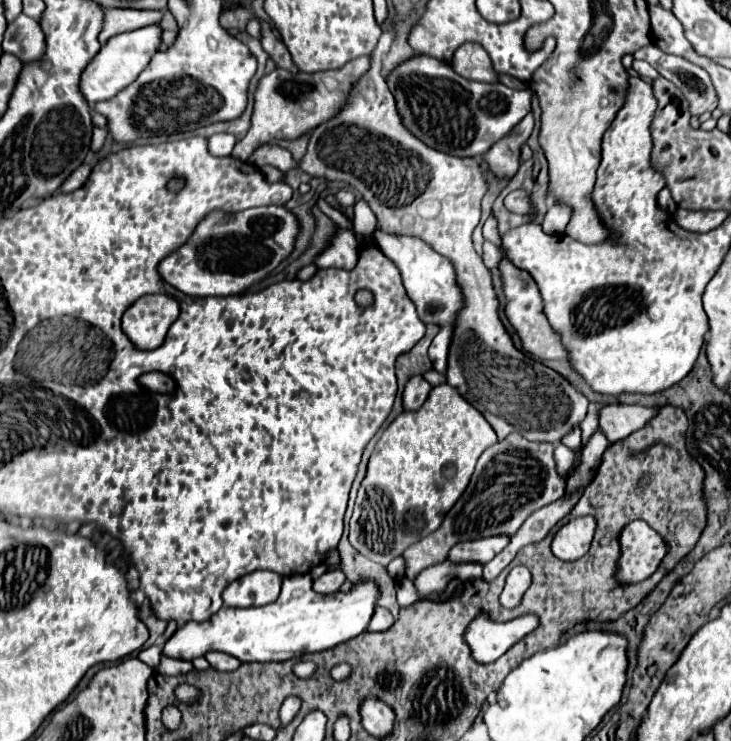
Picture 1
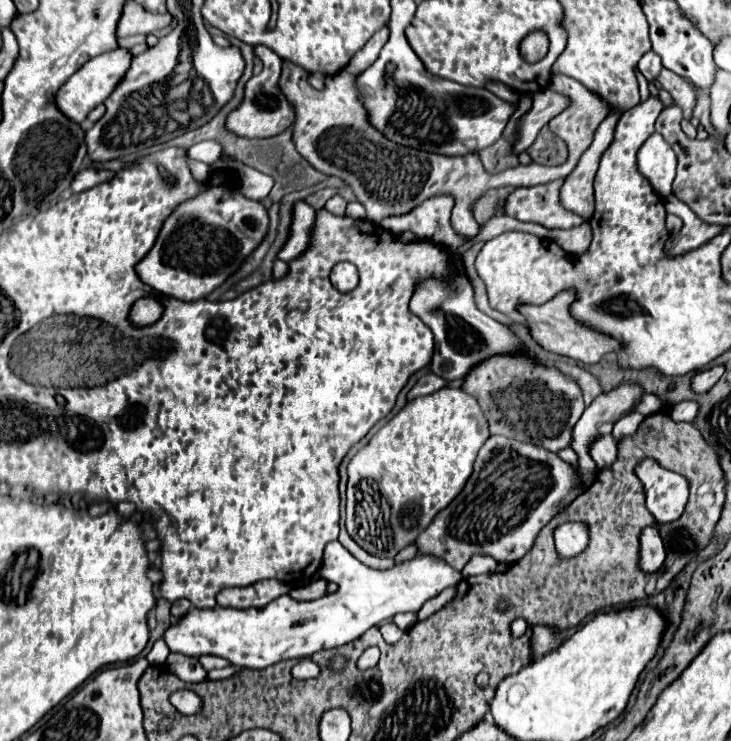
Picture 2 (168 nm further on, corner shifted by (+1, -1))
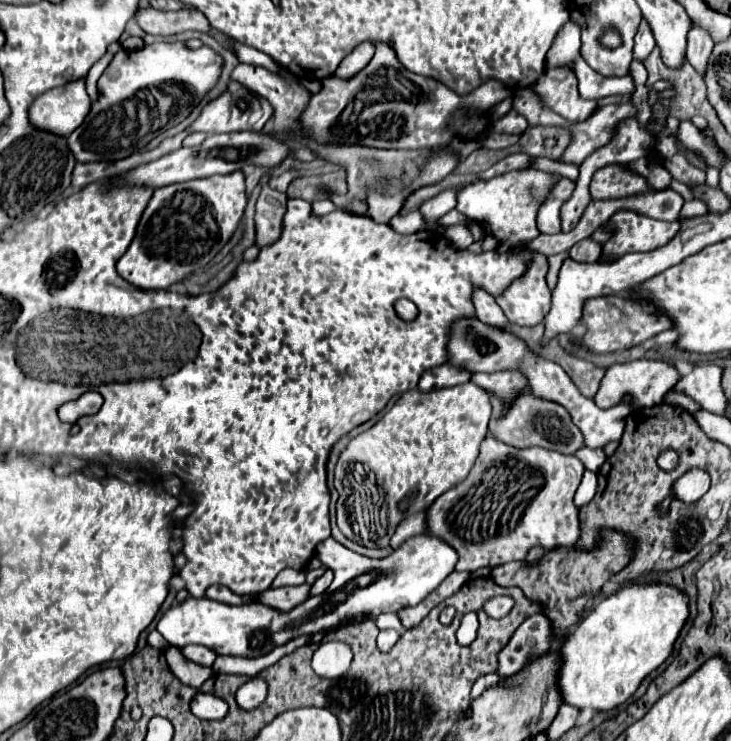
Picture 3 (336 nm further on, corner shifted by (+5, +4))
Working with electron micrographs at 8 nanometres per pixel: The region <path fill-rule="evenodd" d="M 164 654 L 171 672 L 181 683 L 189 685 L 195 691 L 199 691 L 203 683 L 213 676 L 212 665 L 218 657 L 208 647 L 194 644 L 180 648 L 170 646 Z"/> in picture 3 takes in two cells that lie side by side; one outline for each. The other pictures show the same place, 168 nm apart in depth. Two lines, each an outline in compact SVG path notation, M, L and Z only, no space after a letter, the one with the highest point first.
M186 645L186 647L180 647L180 651L186 662L197 663L201 666L212 666L218 657L216 653L209 650L208 647L202 647L202 645Z
M167 647L164 654L171 672L177 676L181 683L189 685L195 691L199 691L203 683L214 674L212 666L201 666L197 663L186 662L186 659L182 658L180 648Z

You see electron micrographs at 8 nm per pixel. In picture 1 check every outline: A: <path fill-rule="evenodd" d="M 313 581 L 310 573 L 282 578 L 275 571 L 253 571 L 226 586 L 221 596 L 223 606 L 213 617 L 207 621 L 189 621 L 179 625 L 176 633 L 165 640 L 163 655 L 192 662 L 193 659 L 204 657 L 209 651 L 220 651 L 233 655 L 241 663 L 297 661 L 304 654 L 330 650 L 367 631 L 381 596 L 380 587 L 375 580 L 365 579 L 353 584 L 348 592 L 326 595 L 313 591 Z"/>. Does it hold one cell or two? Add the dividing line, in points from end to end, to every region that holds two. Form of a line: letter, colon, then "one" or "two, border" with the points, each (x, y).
A: two, border (283, 578), (279, 594), (271, 602), (259, 606), (223, 606)

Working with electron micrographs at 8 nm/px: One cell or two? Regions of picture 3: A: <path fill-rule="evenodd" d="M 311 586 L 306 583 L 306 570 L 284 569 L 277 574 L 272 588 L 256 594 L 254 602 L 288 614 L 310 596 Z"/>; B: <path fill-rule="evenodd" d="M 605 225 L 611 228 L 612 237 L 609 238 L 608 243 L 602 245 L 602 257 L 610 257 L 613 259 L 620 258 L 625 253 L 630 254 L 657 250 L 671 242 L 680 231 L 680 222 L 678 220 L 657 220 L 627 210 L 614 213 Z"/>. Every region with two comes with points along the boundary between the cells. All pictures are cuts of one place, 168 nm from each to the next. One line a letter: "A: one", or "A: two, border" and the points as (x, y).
A: two, border (305, 582), (300, 585), (272, 588)
B: one

